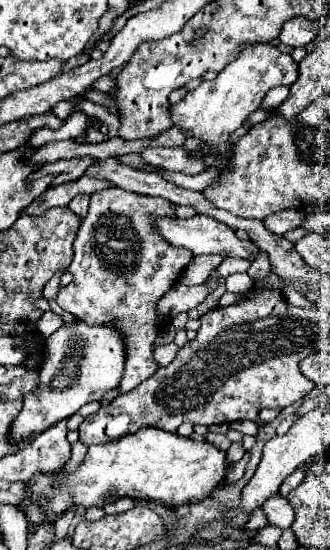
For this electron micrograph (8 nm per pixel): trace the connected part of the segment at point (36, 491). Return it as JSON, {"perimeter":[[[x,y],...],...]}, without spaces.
{"perimeter":[[[145,427],[139,429],[133,435],[125,435],[121,439],[103,443],[103,445],[91,445],[85,459],[79,463],[79,467],[71,473],[57,475],[57,473],[37,473],[25,483],[25,503],[23,503],[23,513],[27,521],[33,525],[49,525],[55,523],[59,517],[65,515],[69,507],[105,507],[121,497],[131,497],[131,499],[151,499],[157,501],[165,507],[177,507],[183,503],[197,503],[203,497],[207,497],[217,485],[223,483],[225,475],[229,471],[225,453],[217,451],[213,445],[205,441],[191,441],[187,437],[181,437],[177,433],[163,433],[157,427]]]}

